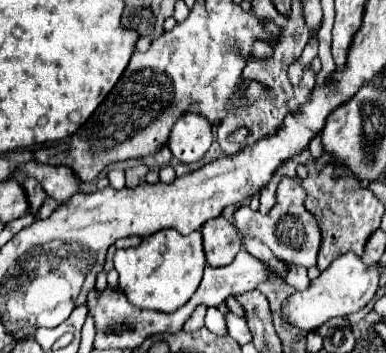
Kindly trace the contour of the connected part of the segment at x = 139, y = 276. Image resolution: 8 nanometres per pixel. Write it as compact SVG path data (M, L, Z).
M161 229L145 239L137 247L117 249L115 269L119 273L119 289L125 293L129 303L139 309L153 309L173 313L189 301L197 291L205 269L203 237L201 231L181 235L175 229Z

